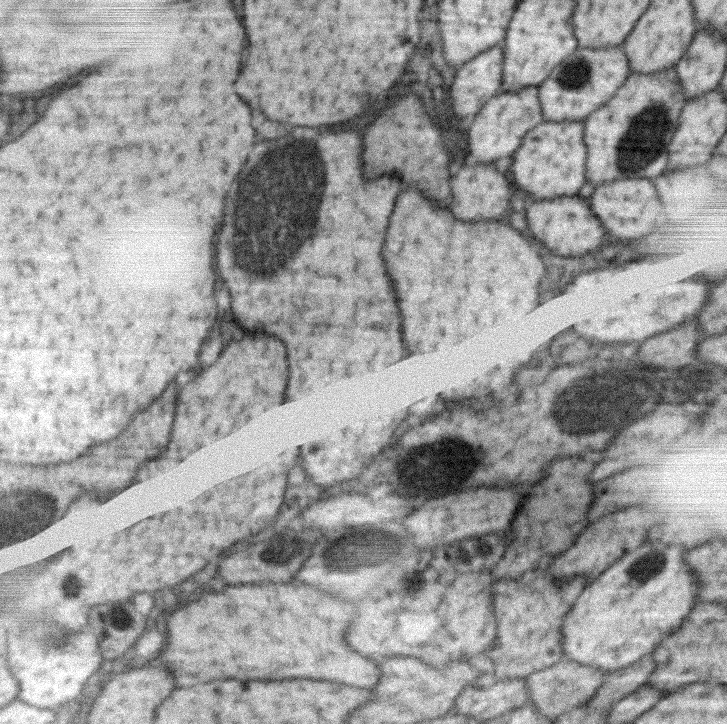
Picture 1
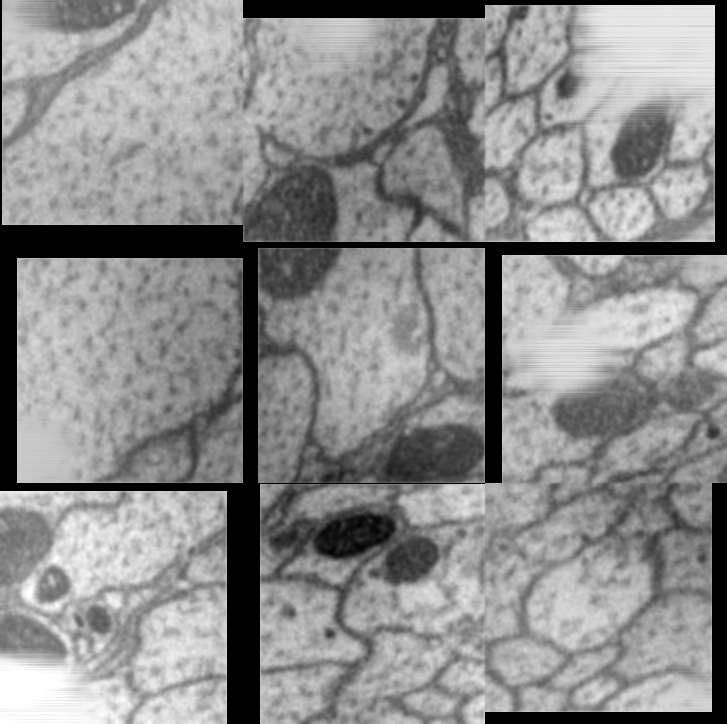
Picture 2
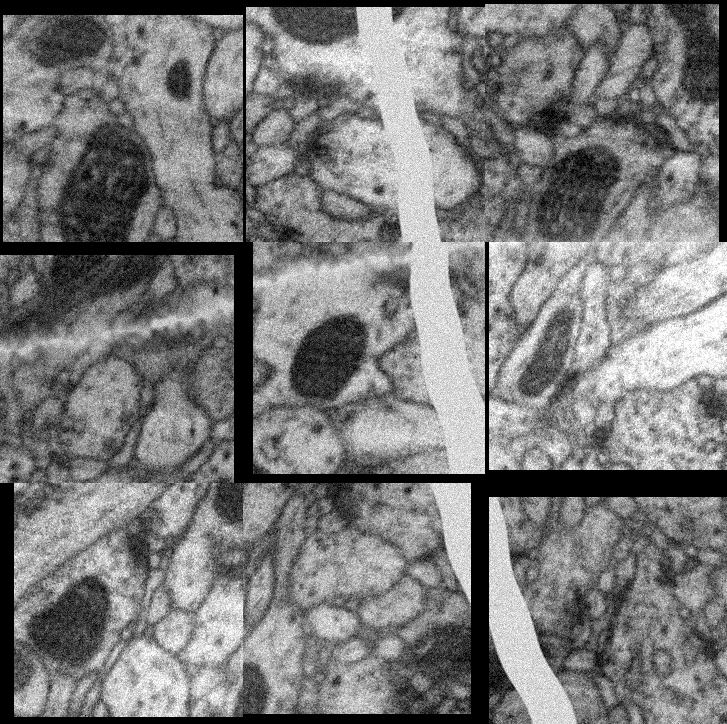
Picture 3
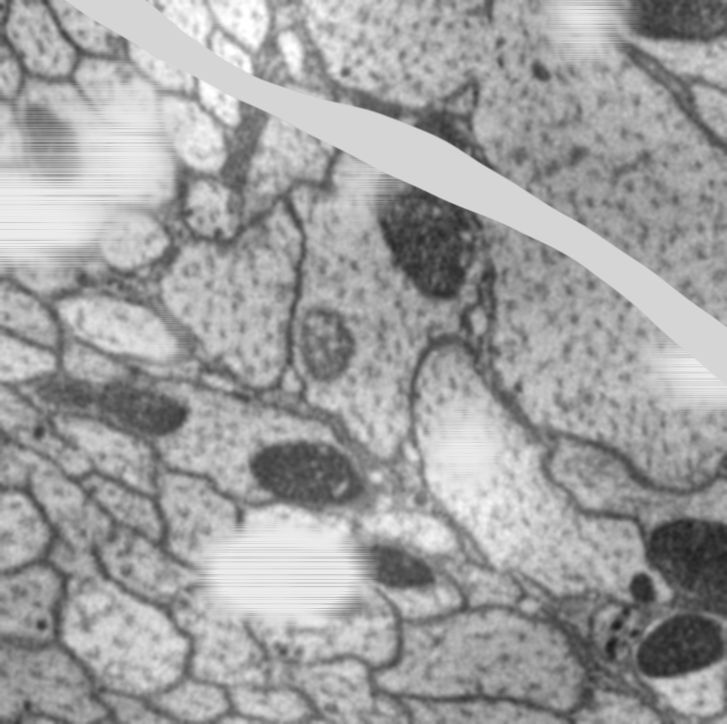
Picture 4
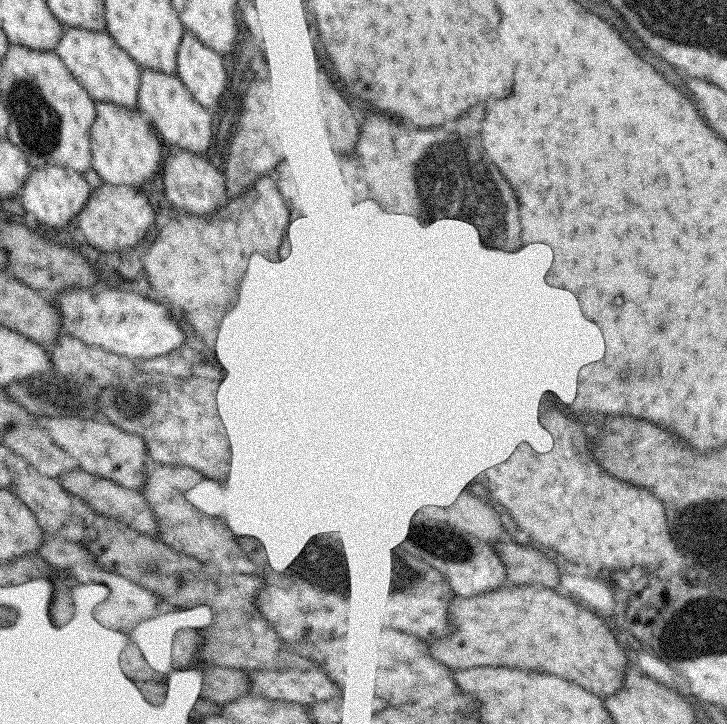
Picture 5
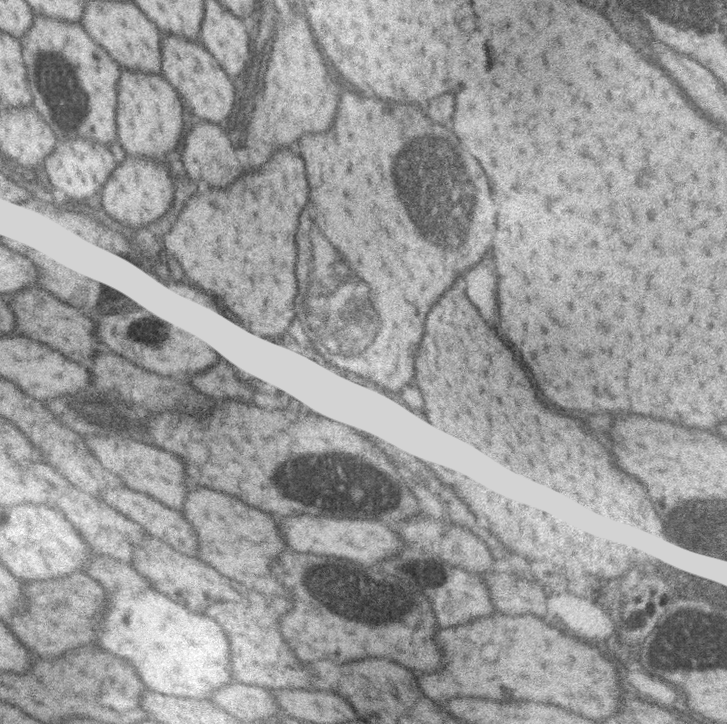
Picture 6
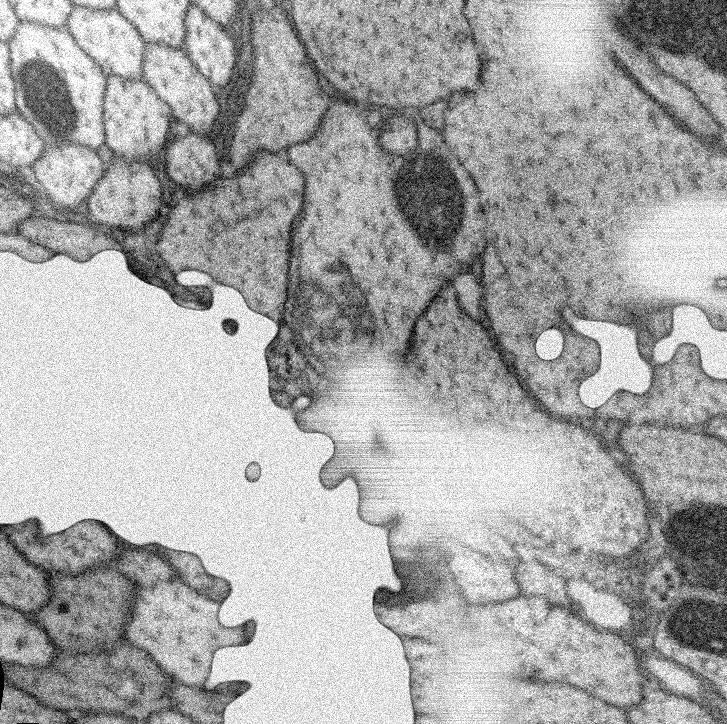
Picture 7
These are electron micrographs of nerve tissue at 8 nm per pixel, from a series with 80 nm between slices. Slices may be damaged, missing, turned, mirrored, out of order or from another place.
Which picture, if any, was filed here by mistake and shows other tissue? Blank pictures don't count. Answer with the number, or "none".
3

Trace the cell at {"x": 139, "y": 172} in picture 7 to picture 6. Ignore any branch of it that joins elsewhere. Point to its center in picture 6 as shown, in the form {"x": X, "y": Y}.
{"x": 140, "y": 192}

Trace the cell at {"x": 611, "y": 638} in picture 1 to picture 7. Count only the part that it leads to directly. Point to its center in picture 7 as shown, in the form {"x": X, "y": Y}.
{"x": 202, "y": 643}

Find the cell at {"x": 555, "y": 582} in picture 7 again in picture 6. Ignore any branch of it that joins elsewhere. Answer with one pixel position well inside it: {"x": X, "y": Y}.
{"x": 510, "y": 595}

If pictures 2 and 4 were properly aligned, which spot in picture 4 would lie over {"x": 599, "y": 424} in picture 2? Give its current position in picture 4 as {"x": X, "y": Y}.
{"x": 135, "y": 423}

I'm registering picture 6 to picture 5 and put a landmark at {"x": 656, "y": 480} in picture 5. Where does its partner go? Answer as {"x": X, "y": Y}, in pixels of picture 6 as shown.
{"x": 647, "y": 477}

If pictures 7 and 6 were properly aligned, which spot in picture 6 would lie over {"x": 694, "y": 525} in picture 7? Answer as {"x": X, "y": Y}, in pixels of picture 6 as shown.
{"x": 696, "y": 520}

